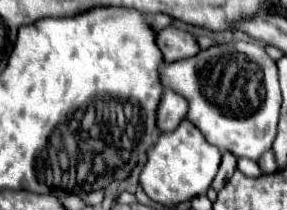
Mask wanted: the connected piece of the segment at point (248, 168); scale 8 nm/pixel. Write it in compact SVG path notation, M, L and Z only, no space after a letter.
M238 159L238 169L240 169L244 175L248 175L248 177L258 177L258 175L262 175L262 169L258 167L258 163L254 163L254 161L250 161L250 159Z

